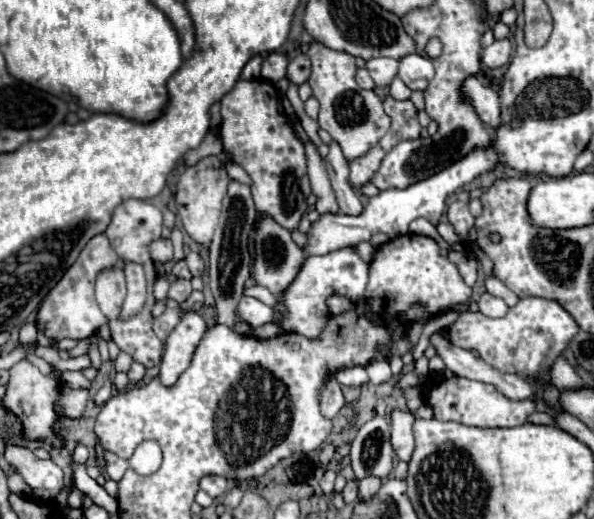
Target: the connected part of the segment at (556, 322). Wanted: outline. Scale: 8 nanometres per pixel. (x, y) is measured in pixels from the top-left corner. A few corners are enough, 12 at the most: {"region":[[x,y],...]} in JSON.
{"region":[[524,298],[504,318],[460,312],[458,348],[536,394],[578,330],[560,304]]}

